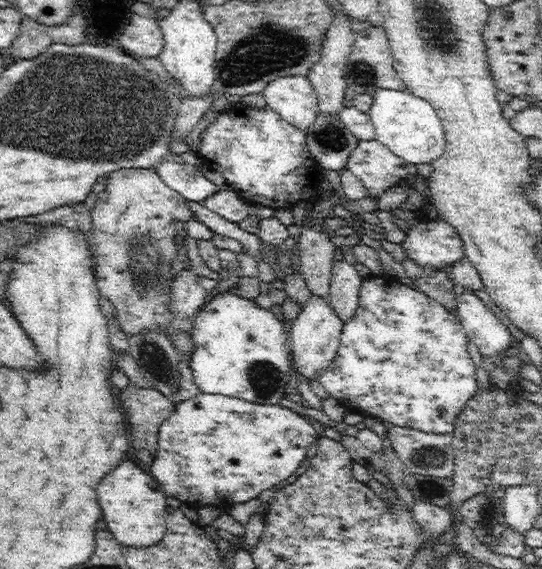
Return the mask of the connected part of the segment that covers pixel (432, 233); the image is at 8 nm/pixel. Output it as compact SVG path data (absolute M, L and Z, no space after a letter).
M428 201L415 211L416 220L411 228L405 231L405 240L401 242L407 260L413 261L421 269L447 271L456 262L459 262L465 254L465 247L459 231L450 222L447 222L441 215L436 220L431 220L427 215Z

